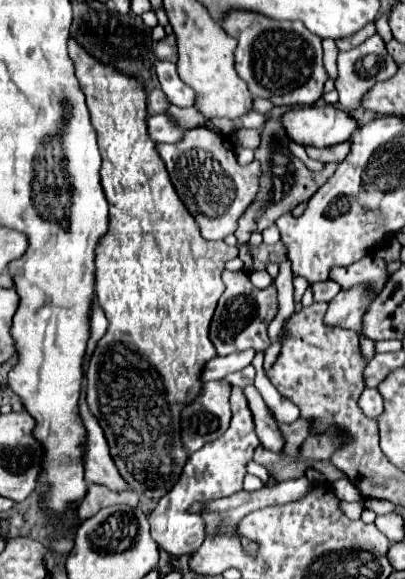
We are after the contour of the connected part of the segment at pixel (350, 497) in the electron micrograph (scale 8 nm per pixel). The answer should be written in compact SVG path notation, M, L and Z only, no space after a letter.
M346 476L330 484L333 492L341 501L361 501L362 495Z

